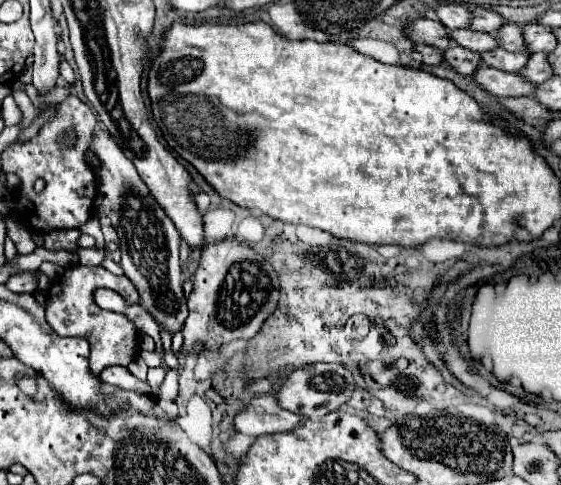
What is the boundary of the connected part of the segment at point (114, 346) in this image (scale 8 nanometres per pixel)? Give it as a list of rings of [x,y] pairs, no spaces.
[[[75,265],[75,267],[69,267],[69,271],[65,271],[59,279],[53,281],[51,289],[47,291],[45,307],[46,321],[58,335],[85,337],[89,341],[91,345],[89,369],[93,375],[99,375],[109,365],[127,367],[137,357],[137,351],[139,351],[139,335],[135,325],[125,315],[105,311],[93,301],[93,291],[97,287],[113,289],[119,295],[123,295],[127,303],[137,303],[137,289],[125,275],[117,277],[103,267]]]

